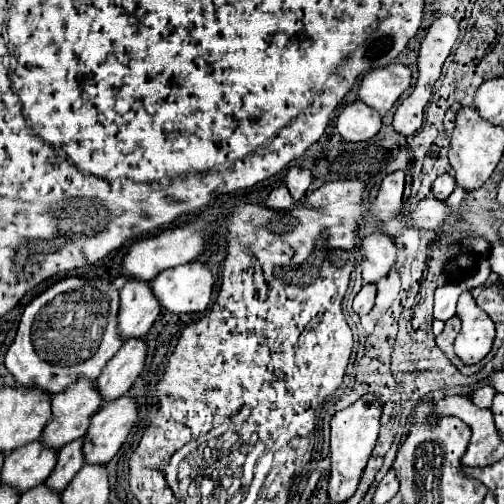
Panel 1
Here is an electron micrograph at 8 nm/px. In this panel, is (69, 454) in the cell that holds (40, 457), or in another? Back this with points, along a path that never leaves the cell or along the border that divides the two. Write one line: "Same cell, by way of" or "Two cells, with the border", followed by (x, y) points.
Two cells, with the border (45, 484), (46, 479), (48, 479), (50, 473), (54, 470), (54, 467), (56, 466), (57, 452)

